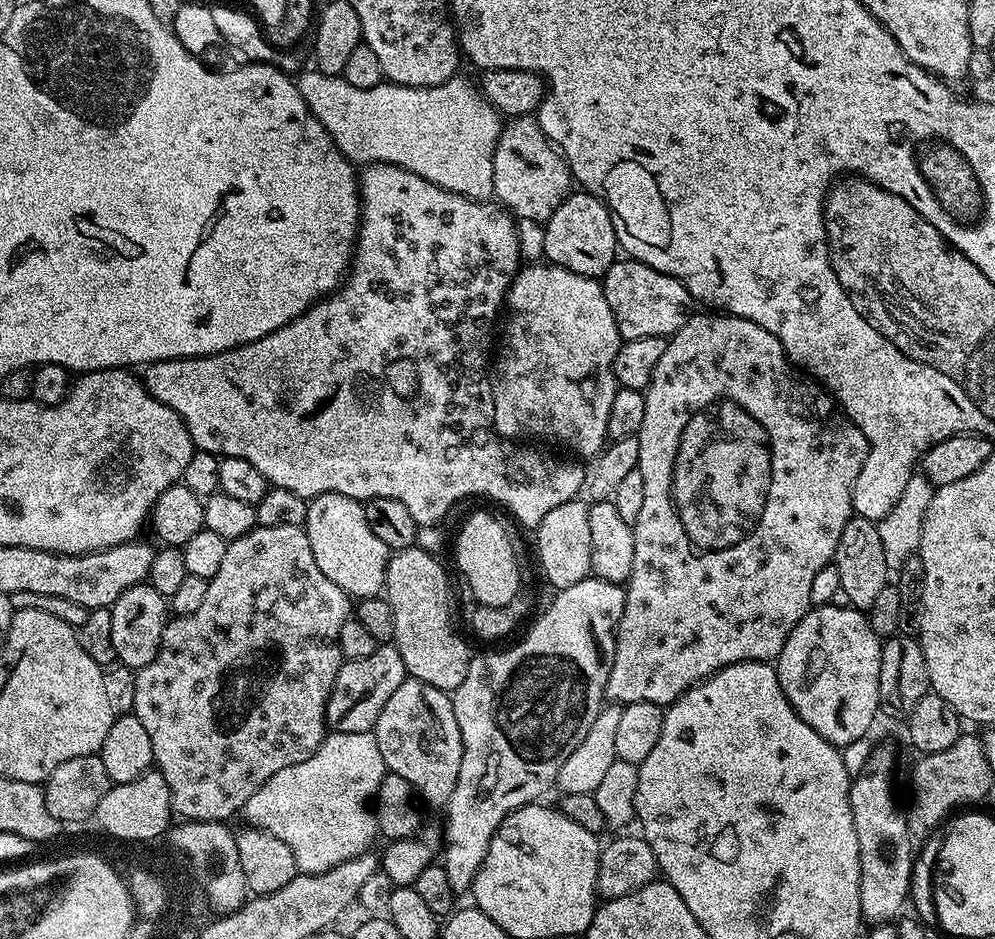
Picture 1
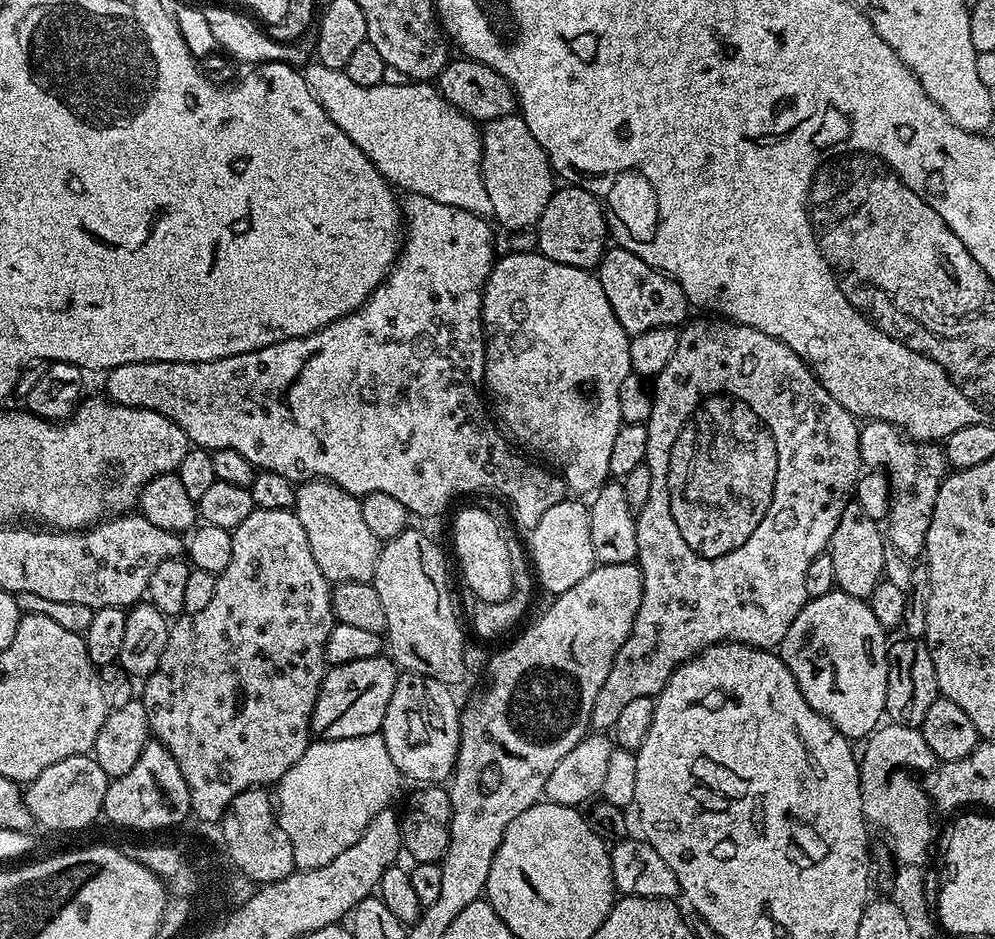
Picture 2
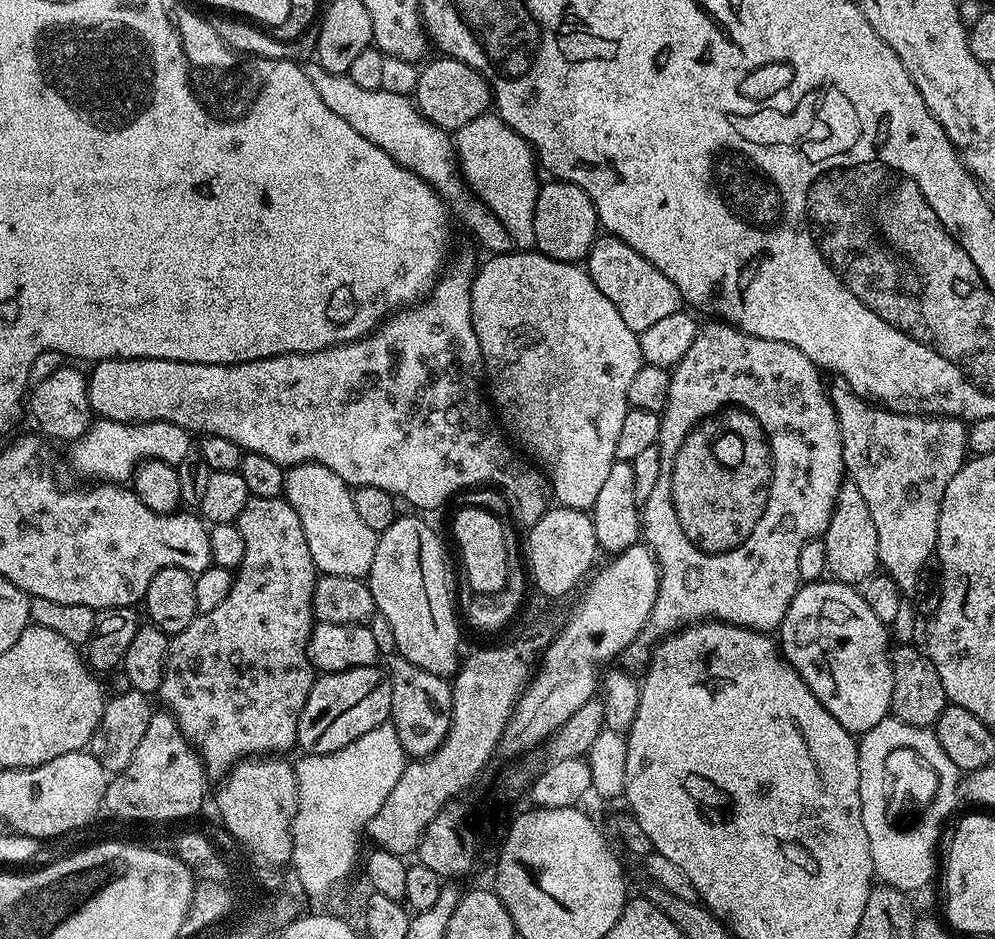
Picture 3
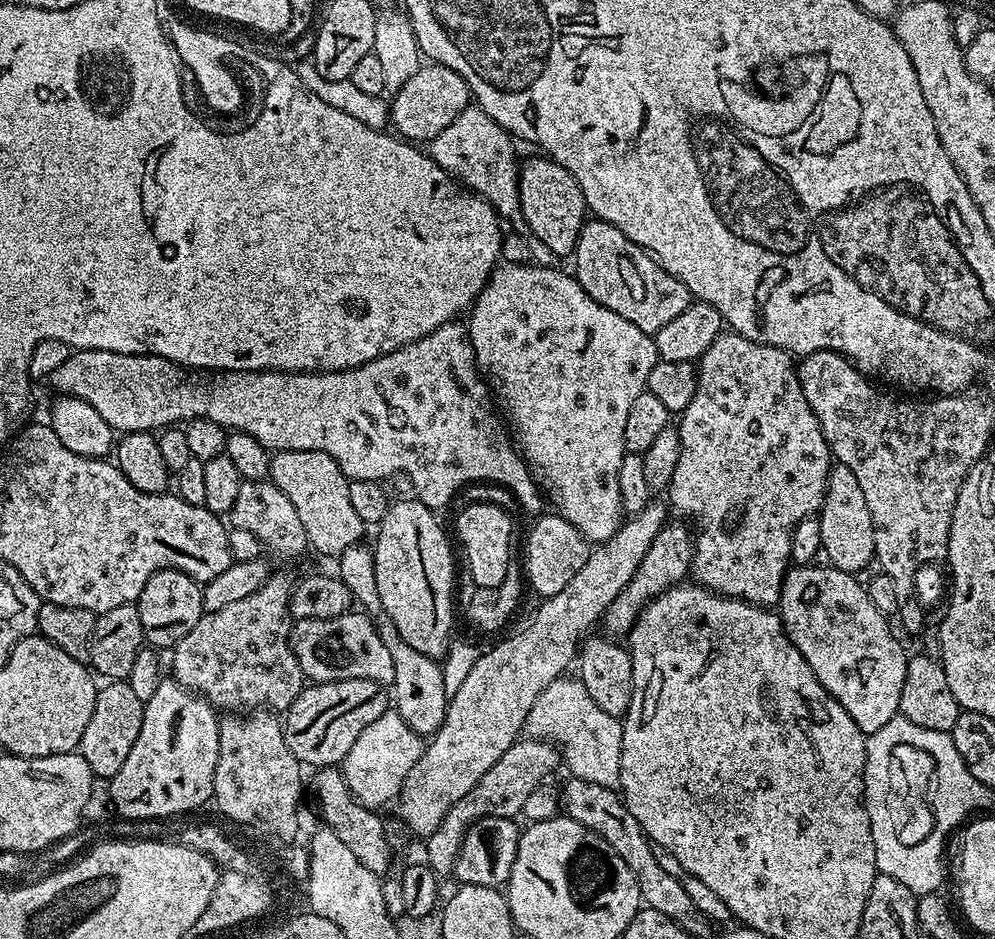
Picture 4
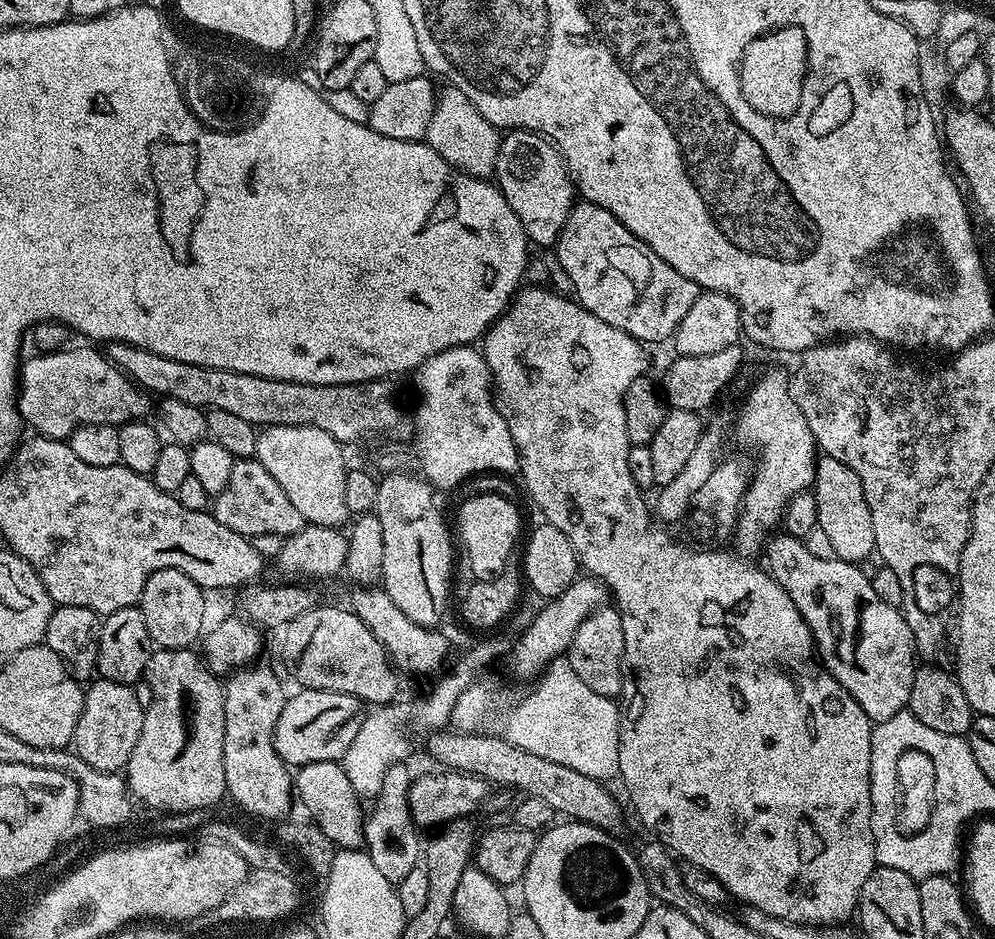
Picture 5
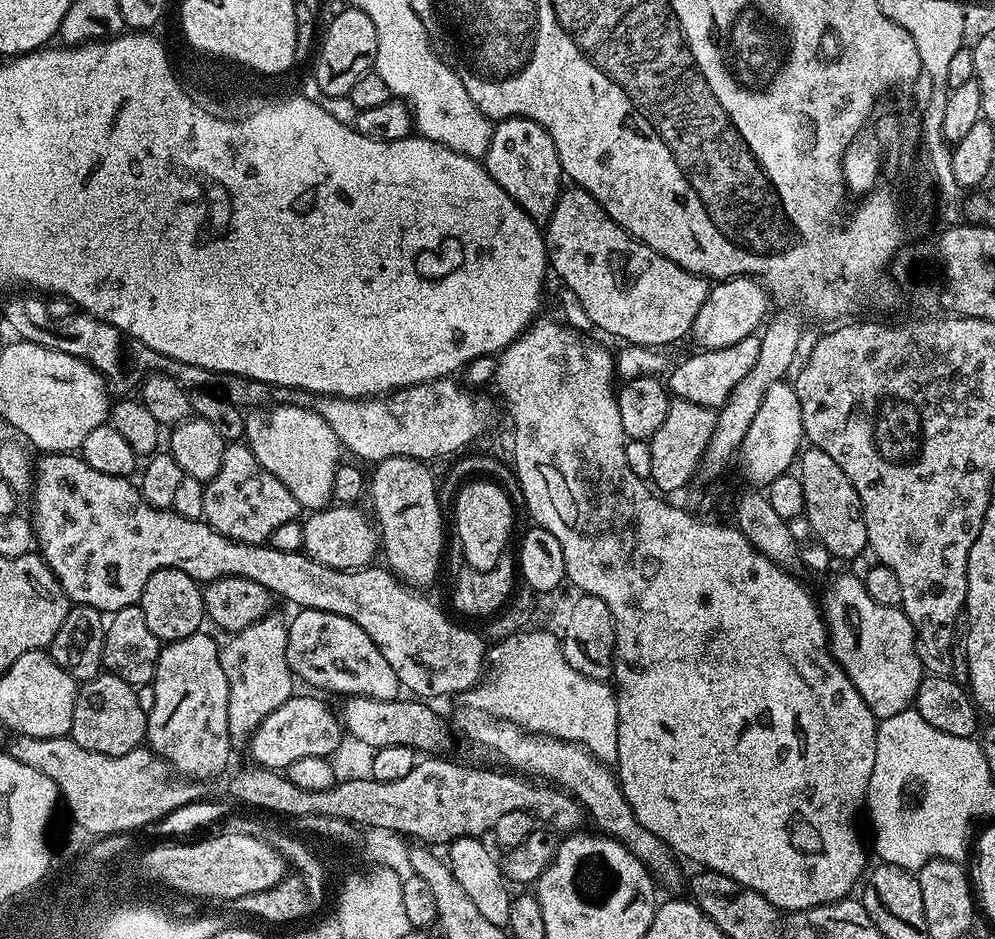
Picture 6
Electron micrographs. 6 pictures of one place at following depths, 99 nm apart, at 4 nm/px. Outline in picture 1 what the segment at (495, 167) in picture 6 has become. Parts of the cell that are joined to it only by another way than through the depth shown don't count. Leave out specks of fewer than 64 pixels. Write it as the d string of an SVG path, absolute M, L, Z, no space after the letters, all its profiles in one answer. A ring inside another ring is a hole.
M583 190L573 191L564 199L562 206L554 210L543 228L544 252L548 255L545 257L549 264L574 270L574 274L600 278L618 259L617 225L599 195Z

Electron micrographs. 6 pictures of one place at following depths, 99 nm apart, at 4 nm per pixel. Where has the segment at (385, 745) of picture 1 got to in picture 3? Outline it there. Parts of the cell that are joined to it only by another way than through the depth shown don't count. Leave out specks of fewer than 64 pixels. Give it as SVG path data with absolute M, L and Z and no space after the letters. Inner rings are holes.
M396 658L390 667L392 677L392 714L390 723L396 728L398 742L402 742L405 753L412 758L423 758L435 752L446 738L452 721L452 689L442 676L414 666L414 662Z

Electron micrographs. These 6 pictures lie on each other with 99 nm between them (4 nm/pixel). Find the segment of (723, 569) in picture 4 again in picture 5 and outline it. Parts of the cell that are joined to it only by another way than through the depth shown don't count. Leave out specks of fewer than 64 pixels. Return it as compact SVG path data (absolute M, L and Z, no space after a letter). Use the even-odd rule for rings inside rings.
M764 372L760 381L748 392L740 417L736 420L736 440L756 452L754 471L744 492L734 531L735 551L745 558L752 558L763 549L772 528L784 518L784 508L799 492L809 491L816 481L818 449L814 434L806 423L806 414L798 410L792 397L792 385L787 375Z

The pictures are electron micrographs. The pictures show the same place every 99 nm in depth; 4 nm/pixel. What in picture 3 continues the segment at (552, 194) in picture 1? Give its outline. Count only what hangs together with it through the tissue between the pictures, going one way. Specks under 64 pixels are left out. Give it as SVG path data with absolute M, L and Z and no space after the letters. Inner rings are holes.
M485 114L455 129L454 147L459 171L469 189L506 226L513 245L520 250L535 249L534 210L542 180L536 177L538 157L532 145L506 126L500 115Z

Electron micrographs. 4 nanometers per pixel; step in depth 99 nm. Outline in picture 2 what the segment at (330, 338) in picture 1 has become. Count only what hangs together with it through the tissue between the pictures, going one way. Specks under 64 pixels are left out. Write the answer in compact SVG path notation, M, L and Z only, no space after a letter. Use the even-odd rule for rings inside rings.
M417 192L403 197L402 220L406 225L406 235L403 237L402 247L392 271L372 291L368 301L357 312L346 314L309 336L284 340L281 344L271 344L262 350L246 354L234 354L230 358L218 358L210 362L147 360L123 364L107 373L108 381L104 384L105 390L103 389L107 399L122 406L154 410L177 424L195 447L209 450L217 448L238 450L238 454L243 454L258 470L282 474L282 478L290 478L293 482L329 480L342 486L342 490L357 498L375 492L391 494L394 498L398 498L398 502L402 502L402 506L408 508L413 517L436 516L455 496L460 496L463 492L488 492L484 494L495 494L511 505L514 509L515 523L521 529L530 530L538 526L542 514L546 514L550 506L558 506L558 502L566 498L564 481L555 471L533 462L509 443L505 433L498 427L497 421L490 415L489 405L482 395L485 341L482 298L484 284L492 272L492 265L498 259L496 244L492 241L493 225L485 217L475 216L466 210L458 210L458 206L446 206L446 202L434 202L434 198L426 198Z

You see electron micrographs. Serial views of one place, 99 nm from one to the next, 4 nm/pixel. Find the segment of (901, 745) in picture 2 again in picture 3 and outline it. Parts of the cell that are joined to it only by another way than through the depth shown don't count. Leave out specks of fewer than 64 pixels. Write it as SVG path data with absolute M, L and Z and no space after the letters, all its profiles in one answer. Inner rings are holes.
M889 718L889 719L886 719L886 720L883 720L882 722L878 722L878 726L874 726L873 728L871 728L871 730L869 730L869 732L863 733L863 735L861 735L859 737L858 747L860 749L860 753L858 754L858 770L860 771L860 800L870 800L870 798L874 798L874 796L876 796L876 794L874 794L874 792L876 792L876 790L868 790L868 788L872 788L873 783L874 783L874 786L876 786L876 782L878 782L878 780L882 780L881 769L882 769L882 762L884 762L884 757L886 757L886 755L888 755L888 752L892 751L893 748L896 748L897 745L904 745L904 744L907 744L911 747L916 748L917 752L920 752L920 756L925 757L927 759L927 761L930 764L932 764L933 767L936 768L936 772L940 772L940 778L938 780L938 781L940 781L940 783L939 783L940 794L936 797L936 802L935 802L935 804L932 805L931 812L928 812L927 819L924 819L924 825L920 825L920 827L918 829L916 829L915 831L910 832L910 834L906 834L906 836L896 836L896 840L900 840L900 838L908 838L908 842L894 842L894 832L892 832L892 830L888 830L888 828L886 828L886 830L882 830L882 832L878 832L878 834L874 834L874 838L870 838L870 858L872 859L872 871L873 871L873 873L875 873L875 875L877 877L879 877L879 879L880 879L880 876L881 876L881 878L884 879L884 880L881 880L881 881L883 881L883 883L885 885L887 885L887 887L898 888L898 889L900 889L901 892L903 892L905 894L909 894L910 892L918 889L918 887L926 887L926 886L931 885L933 883L934 877L930 874L930 850L937 850L938 845L939 845L938 842L940 840L940 835L942 835L942 829L938 827L938 822L946 822L949 819L949 817L951 817L953 815L953 812L950 811L950 806L958 806L958 797L961 795L961 792L962 792L962 773L961 773L960 768L958 766L954 766L954 762L950 762L950 758L946 758L946 750L942 750L942 742L938 742L938 738L936 737L935 731L929 730L929 729L926 729L926 728L915 728L914 726L910 726L909 724L907 724L906 722L902 722L901 720L897 720L895 718ZM900 850L904 850L904 852L916 852L916 856L920 856L920 858L916 858L916 862L920 862L920 864L902 864L902 862L900 862L900 858L898 858L898 856L894 856L894 854L898 854L898 852L900 852Z

